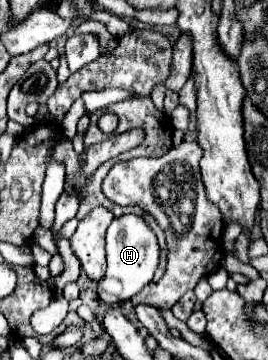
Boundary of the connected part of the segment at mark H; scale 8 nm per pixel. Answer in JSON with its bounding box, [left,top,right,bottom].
[99,215,161,303]

